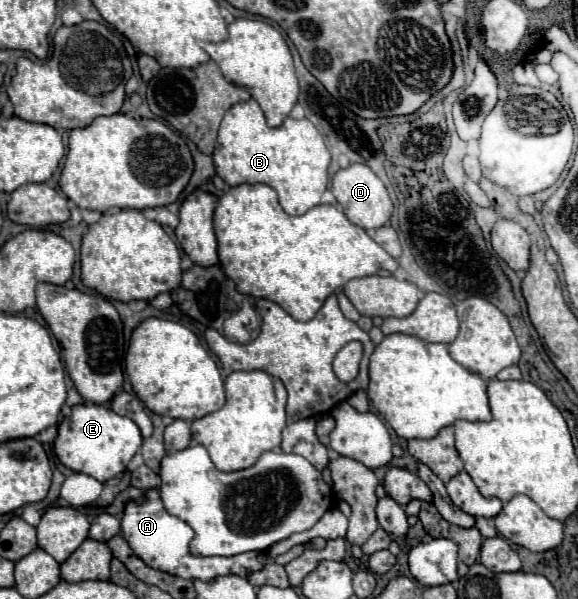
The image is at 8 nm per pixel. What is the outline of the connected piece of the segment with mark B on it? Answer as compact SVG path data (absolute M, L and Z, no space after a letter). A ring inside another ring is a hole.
M250 99L248 103L236 103L234 107L230 107L228 111L226 111L226 115L224 115L224 119L222 119L222 125L220 125L220 131L218 131L218 141L216 141L216 147L214 147L214 167L216 167L216 175L218 177L222 177L222 181L226 183L226 185L230 185L230 187L236 187L236 185L242 185L242 183L264 183L264 185L270 185L276 193L278 193L278 199L280 199L280 205L282 205L282 209L288 213L288 215L304 215L308 209L312 209L312 207L318 207L318 205L325 205L324 203L324 195L330 191L330 195L332 195L332 199L334 199L334 203L329 204L338 204L336 201L336 197L334 197L334 193L332 193L332 179L334 179L334 175L340 171L340 169L346 169L346 167L350 167L350 165L354 165L354 163L350 163L350 159L344 155L344 153L340 153L340 155L332 155L332 151L330 151L330 145L326 143L326 139L324 139L324 135L322 133L318 133L316 131L316 127L312 127L312 123L308 123L308 119L305 119L306 112L302 114L302 119L292 119L292 117L286 117L286 121L280 125L280 127L268 127L266 125L266 119L264 119L264 113L262 113L262 109L260 109L260 105L254 101L254 99Z

